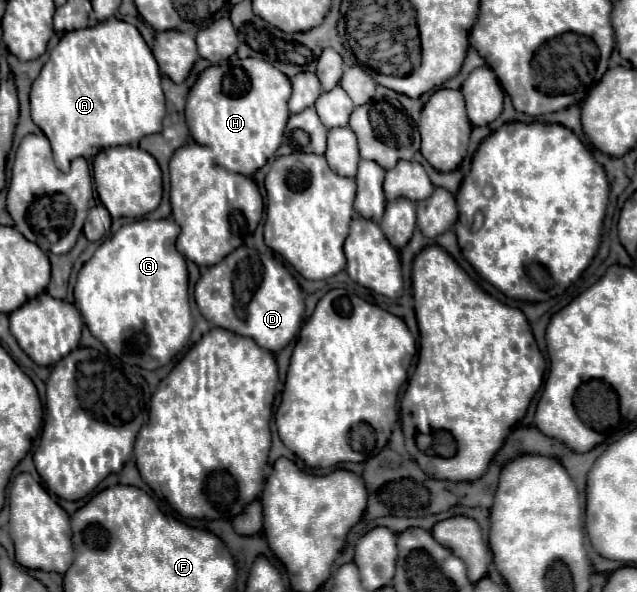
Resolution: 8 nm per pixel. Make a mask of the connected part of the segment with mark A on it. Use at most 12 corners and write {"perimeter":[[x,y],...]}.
{"perimeter":[[125,20],[67,32],[33,82],[59,170],[161,132],[161,72]]}

